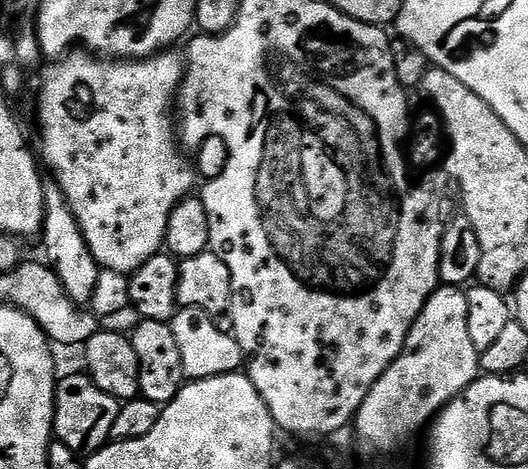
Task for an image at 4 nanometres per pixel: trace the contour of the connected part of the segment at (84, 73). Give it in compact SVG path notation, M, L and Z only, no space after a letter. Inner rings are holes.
M72 50L67 54L53 59L43 65L44 73L40 76L40 152L38 148L38 156L41 161L46 165L48 163L48 168L53 172L54 183L60 187L64 197L68 199L68 205L70 210L74 214L74 218L78 222L78 226L82 230L82 238L86 238L86 246L90 246L90 254L94 254L97 264L100 265L101 269L107 270L108 268L112 272L125 272L125 274L131 274L138 271L146 262L150 262L152 256L157 255L165 247L164 235L166 234L166 222L168 221L168 215L174 210L174 206L178 202L184 199L185 196L189 195L193 191L192 189L192 176L194 177L194 168L188 160L183 156L185 153L182 151L181 145L178 143L178 132L174 127L174 105L177 103L177 92L180 89L180 82L184 79L184 70L186 67L186 60L183 55L180 56L176 53L176 50L165 50L157 55L149 56L142 60L122 60L119 58L101 58L99 55L93 54L87 50Z

